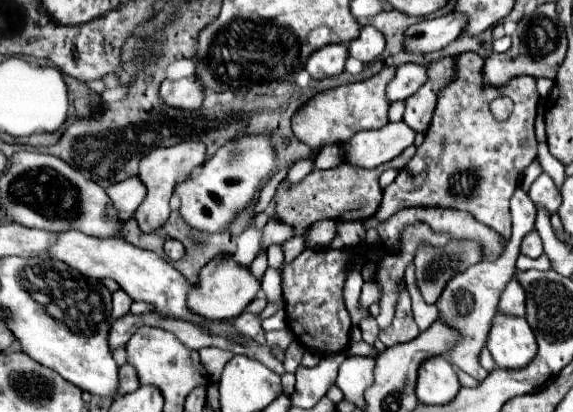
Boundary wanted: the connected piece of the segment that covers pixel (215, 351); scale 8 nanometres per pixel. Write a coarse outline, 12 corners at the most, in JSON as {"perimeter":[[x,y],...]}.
{"perimeter":[[201,348],[201,364],[211,382],[219,382],[231,352]]}

